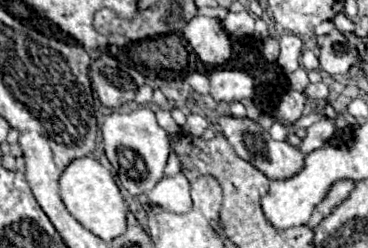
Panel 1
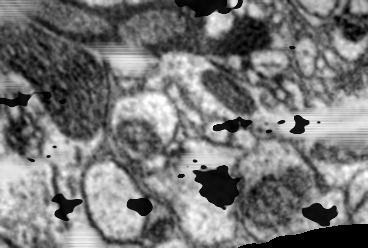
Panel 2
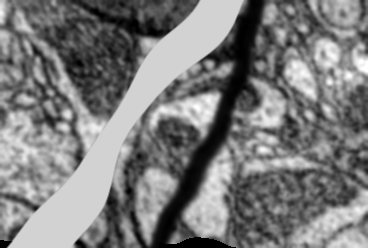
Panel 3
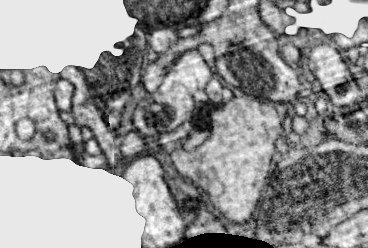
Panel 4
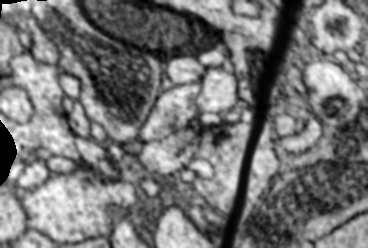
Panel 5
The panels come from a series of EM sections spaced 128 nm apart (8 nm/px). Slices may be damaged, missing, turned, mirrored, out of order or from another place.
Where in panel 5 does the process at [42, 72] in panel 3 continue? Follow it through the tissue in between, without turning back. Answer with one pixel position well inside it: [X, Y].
[70, 85]

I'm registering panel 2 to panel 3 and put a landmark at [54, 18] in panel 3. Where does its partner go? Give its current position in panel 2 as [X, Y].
[26, 42]

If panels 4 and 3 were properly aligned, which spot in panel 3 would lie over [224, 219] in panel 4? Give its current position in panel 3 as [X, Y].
[196, 229]

